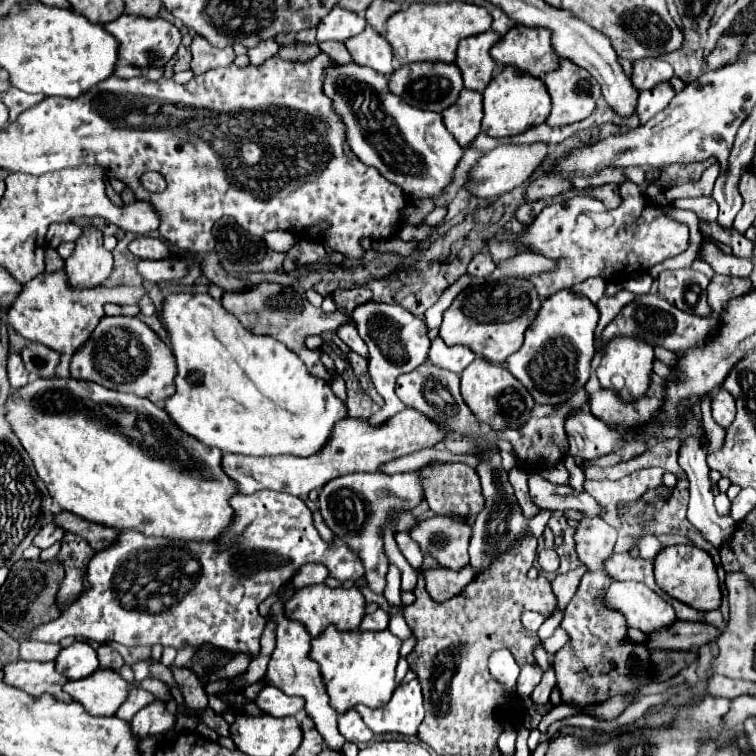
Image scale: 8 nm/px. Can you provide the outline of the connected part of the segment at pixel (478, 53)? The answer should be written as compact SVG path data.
M493 30L473 36L473 38L463 38L457 48L457 58L455 64L461 70L463 76L463 86L475 92L483 92L489 80L493 78L493 72L497 70L497 64L489 56L489 48L499 40L499 34Z

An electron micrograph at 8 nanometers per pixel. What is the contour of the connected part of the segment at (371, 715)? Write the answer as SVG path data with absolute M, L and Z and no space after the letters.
M411 680L409 684L397 686L393 698L385 706L355 706L355 710L375 734L399 732L405 736L413 736L417 734L417 728L425 716L421 684L417 680Z

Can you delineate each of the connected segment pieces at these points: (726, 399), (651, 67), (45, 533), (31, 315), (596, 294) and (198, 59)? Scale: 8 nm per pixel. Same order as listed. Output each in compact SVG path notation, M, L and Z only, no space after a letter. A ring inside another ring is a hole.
M719 388L719 392L715 394L715 398L711 402L711 416L723 428L727 428L733 422L733 418L735 418L735 400L725 388Z
M649 58L649 60L637 60L633 64L633 76L631 82L633 86L643 92L643 90L651 90L653 86L671 80L673 76L673 68L657 58Z
M49 522L49 524L45 524L45 526L39 530L39 534L35 536L33 544L43 550L43 548L53 546L57 540L61 540L63 534L65 534L65 530L61 530L61 526L57 526L55 522Z
M43 272L31 282L27 282L17 296L17 300L11 304L7 312L9 326L15 328L17 334L21 334L27 340L39 342L49 346L51 350L57 350L59 354L73 356L75 350L79 350L95 330L97 322L101 320L103 304L105 302L127 302L127 304L139 304L139 300L145 296L143 286L121 286L121 288L95 288L95 290L69 290L69 282L65 282L65 272Z
M589 278L589 280L581 282L581 286L571 286L569 290L575 294L581 294L581 296L587 296L595 304L603 296L605 280L603 278Z
M195 34L191 42L191 54L191 70L195 74L203 74L217 66L229 66L235 60L235 52L231 46L215 48L211 42L205 42L205 38L201 38L199 34Z

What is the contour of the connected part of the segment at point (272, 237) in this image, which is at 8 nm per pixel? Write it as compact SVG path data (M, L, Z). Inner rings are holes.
M275 230L275 232L267 232L263 236L265 244L269 250L273 252L281 252L281 254L287 254L291 250L291 246L295 244L295 236L291 232L281 232L281 230Z

